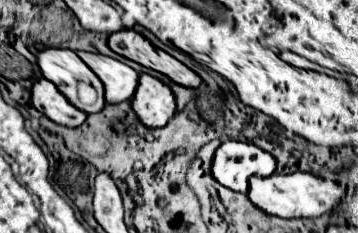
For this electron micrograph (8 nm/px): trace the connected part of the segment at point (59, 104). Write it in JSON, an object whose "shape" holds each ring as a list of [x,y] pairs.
{"shape":[[[40,78],[38,82],[34,82],[32,94],[30,94],[30,106],[36,108],[38,112],[42,112],[44,116],[48,116],[50,120],[62,124],[62,126],[74,128],[74,126],[80,126],[86,120],[86,114],[80,112],[78,108],[74,108],[56,90],[56,86],[46,78]]]}

